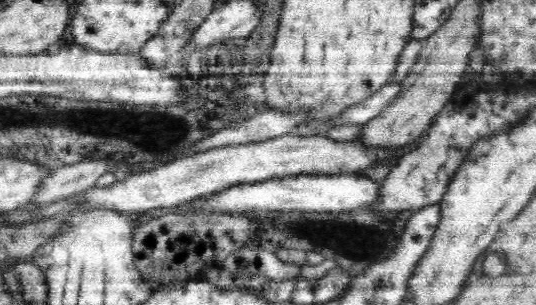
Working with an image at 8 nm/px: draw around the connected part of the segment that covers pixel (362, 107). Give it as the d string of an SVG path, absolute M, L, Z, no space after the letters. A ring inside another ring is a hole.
M395 80L392 83L385 84L373 96L361 100L359 104L355 104L351 108L345 108L341 112L341 118L337 120L337 126L341 126L341 124L365 124L365 122L377 118L377 114L383 112L385 106L391 100L395 100L399 92L401 92L401 82Z

